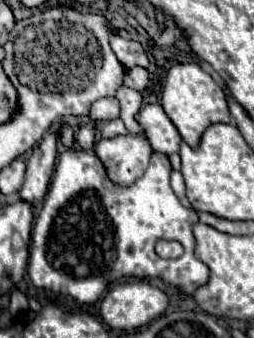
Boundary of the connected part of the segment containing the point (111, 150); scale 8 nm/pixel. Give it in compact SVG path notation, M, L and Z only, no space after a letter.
M125 134L125 136L115 136L115 138L101 138L95 144L95 154L103 160L103 164L107 166L109 178L121 186L129 186L133 184L147 168L149 160L151 160L151 144L147 144L147 134Z

